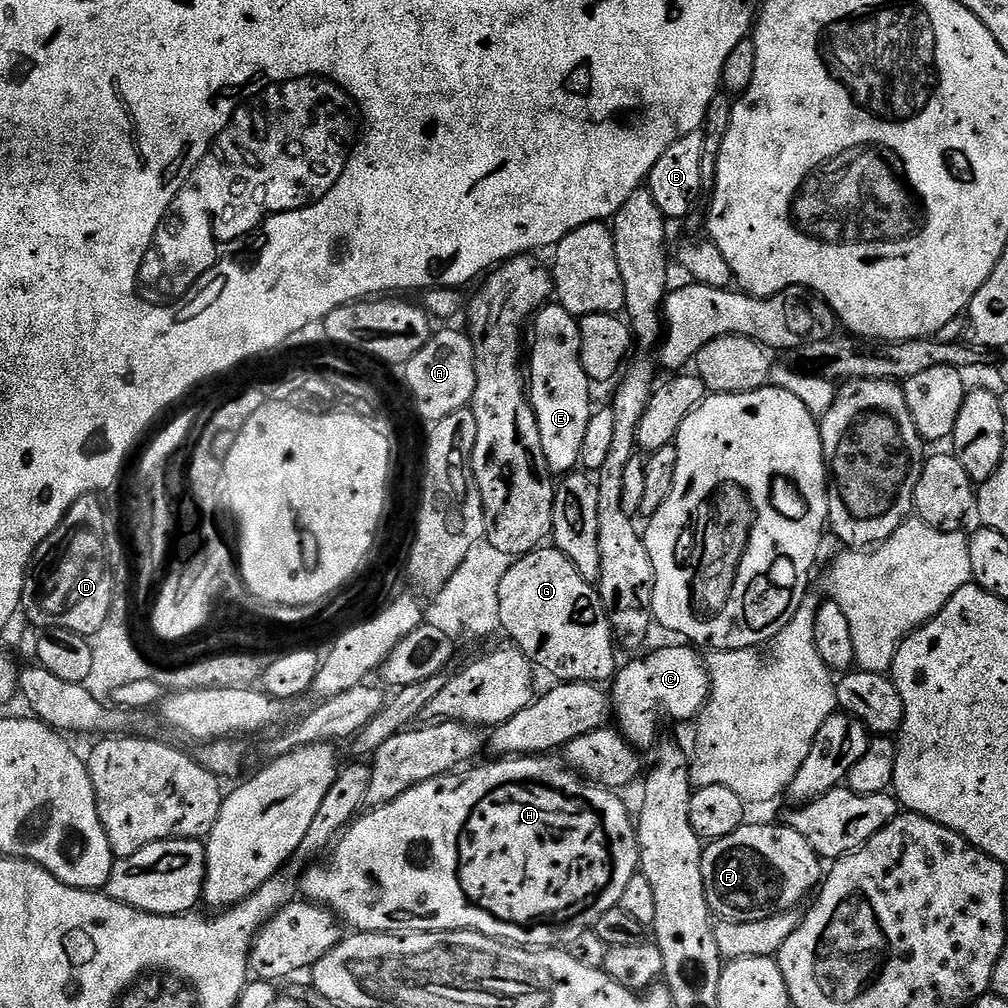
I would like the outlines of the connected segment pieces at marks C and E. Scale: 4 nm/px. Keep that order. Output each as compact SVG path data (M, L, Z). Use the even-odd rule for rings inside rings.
M680 644L673 648L660 648L641 660L632 660L625 668L623 665L614 677L613 688L610 688L614 701L614 720L618 731L637 750L651 749L657 743L660 716L695 721L704 709L708 695L712 693L712 679L705 657L700 657L701 653L695 647Z
M549 302L536 313L531 321L532 353L526 356L526 387L528 401L532 403L538 418L538 434L542 434L542 454L546 454L548 468L554 474L567 474L580 464L582 441L586 438L586 426L594 411L592 404L593 381L588 379L580 357L580 320L568 313L559 302Z

